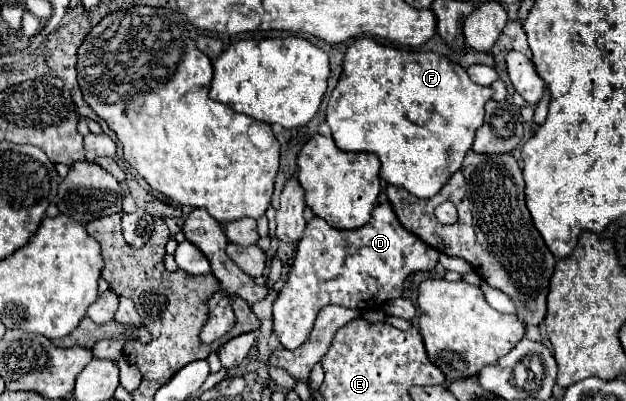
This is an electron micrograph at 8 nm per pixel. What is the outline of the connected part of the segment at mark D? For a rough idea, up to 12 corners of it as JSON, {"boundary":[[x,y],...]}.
{"boundary":[[388,202],[366,226],[314,216],[274,302],[298,348],[328,304],[380,308],[440,252]]}

